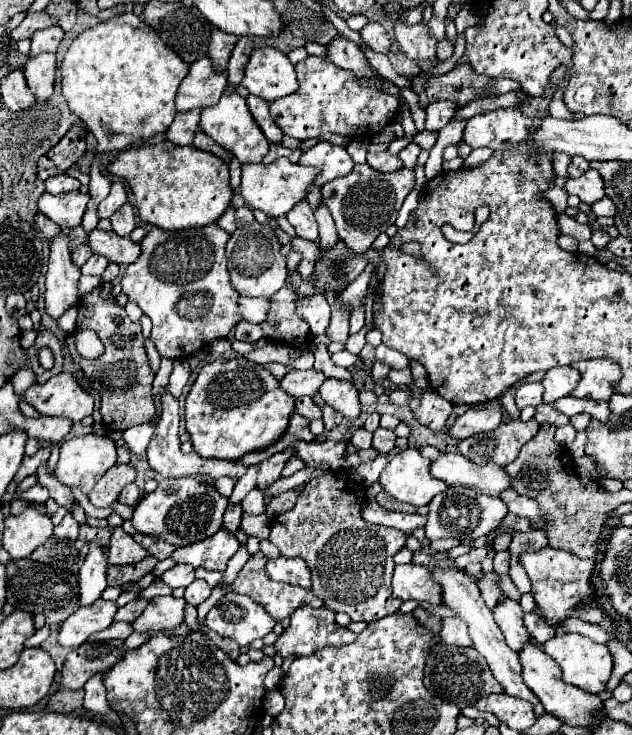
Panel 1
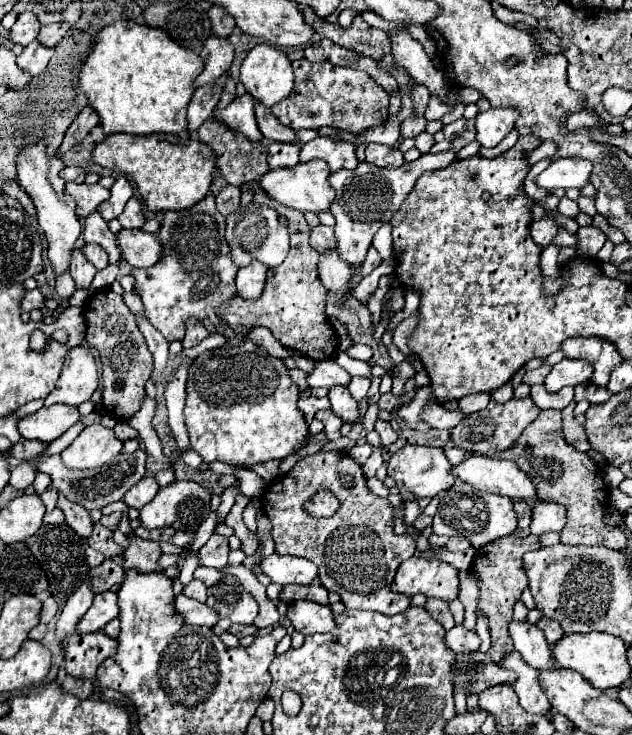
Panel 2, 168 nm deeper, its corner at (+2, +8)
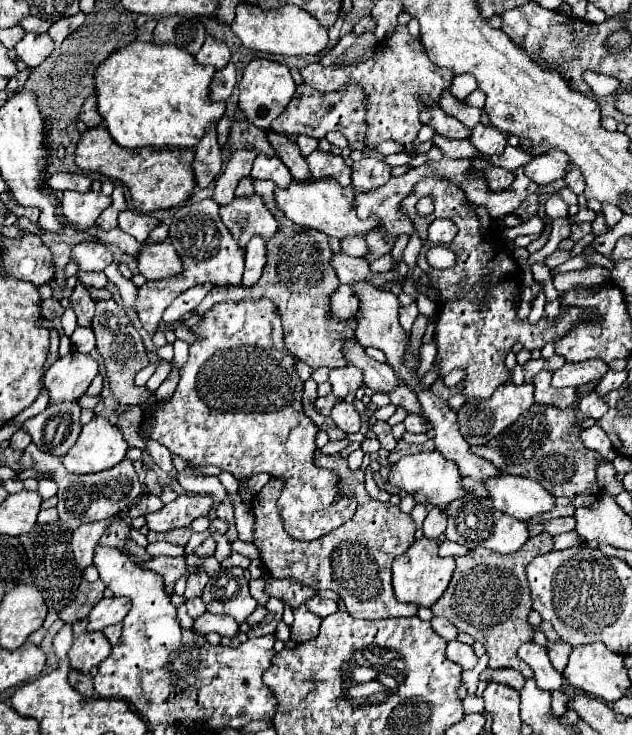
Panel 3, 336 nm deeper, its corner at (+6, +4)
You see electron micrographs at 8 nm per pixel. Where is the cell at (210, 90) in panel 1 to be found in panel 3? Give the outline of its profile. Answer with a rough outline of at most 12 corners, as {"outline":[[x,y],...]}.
{"outline":[[206,37],[196,61],[224,69],[230,49],[224,41]]}

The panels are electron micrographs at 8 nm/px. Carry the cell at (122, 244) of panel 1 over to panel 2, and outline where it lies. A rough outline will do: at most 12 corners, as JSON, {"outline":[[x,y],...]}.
{"outline":[[140,229],[118,233],[118,247],[132,267],[160,261],[160,239]]}

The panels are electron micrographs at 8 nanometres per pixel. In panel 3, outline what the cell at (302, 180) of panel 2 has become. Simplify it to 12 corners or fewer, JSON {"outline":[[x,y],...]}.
{"outline":[[334,177],[274,191],[294,223],[336,239],[366,235],[378,219],[358,219],[350,187]]}

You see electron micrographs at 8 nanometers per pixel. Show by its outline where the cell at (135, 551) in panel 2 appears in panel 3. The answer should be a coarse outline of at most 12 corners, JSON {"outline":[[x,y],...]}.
{"outline":[[150,557],[140,563],[164,577],[166,591],[194,569],[186,571],[184,557]]}

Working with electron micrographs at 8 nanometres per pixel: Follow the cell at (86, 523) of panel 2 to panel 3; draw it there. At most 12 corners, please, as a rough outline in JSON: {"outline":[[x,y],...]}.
{"outline":[[117,515],[72,531],[74,561],[88,567],[104,529]]}

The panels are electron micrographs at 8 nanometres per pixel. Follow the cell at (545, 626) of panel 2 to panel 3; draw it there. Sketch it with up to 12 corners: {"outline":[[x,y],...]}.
{"outline":[[548,641],[548,657],[562,671],[566,667],[570,645]]}

